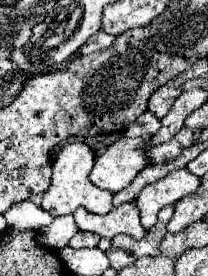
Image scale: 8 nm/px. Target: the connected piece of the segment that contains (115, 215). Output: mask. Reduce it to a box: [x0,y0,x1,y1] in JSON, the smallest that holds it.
[73,203,147,239]

